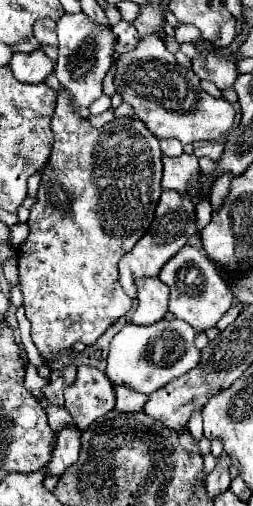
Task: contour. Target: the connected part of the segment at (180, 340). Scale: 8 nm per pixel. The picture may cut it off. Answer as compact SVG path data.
M162 319L158 325L136 327L126 325L110 343L106 375L112 385L124 385L130 391L152 395L172 379L184 375L200 361L200 351L194 347L194 327L180 319Z

